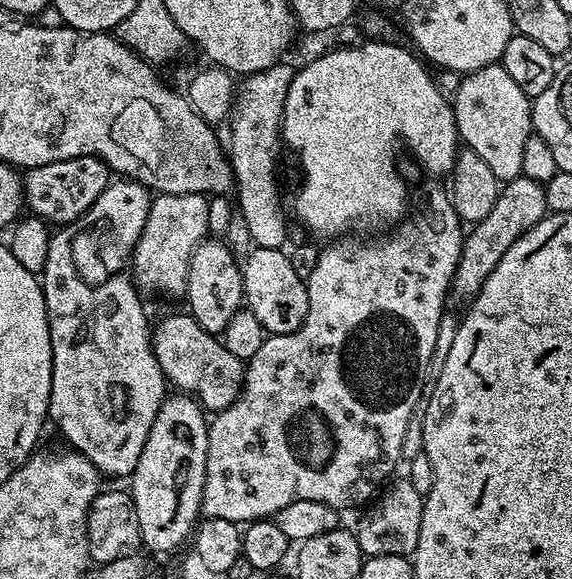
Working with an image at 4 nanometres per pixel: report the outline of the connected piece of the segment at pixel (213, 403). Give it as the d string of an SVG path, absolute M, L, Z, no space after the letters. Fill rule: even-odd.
M190 312L171 313L151 334L151 350L164 377L180 394L193 397L208 414L220 413L239 397L243 390L245 363L223 346L218 336L203 330Z

